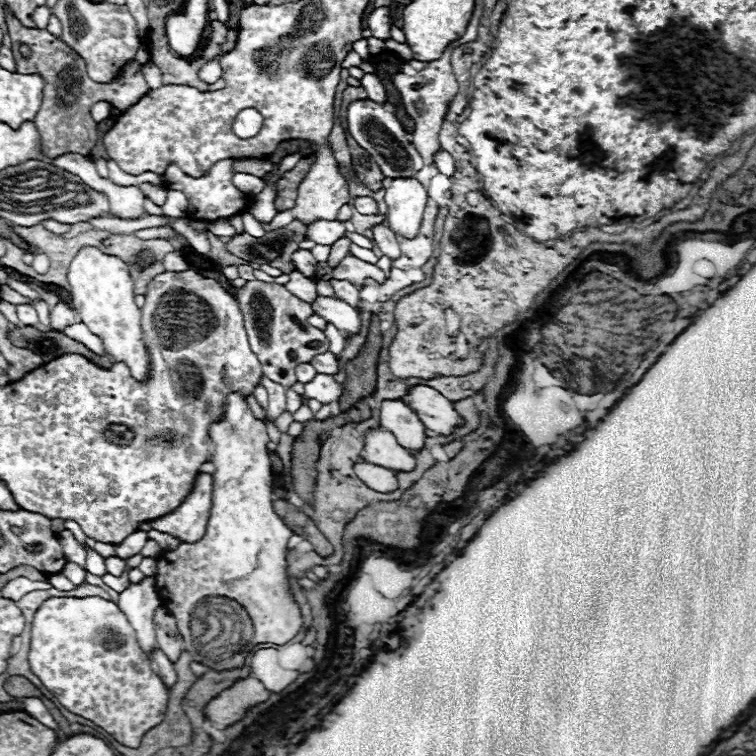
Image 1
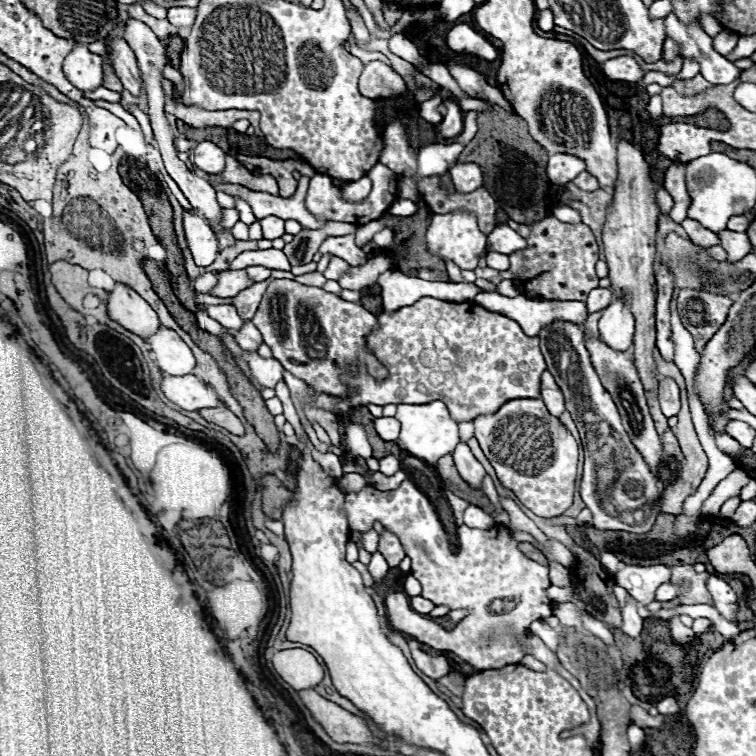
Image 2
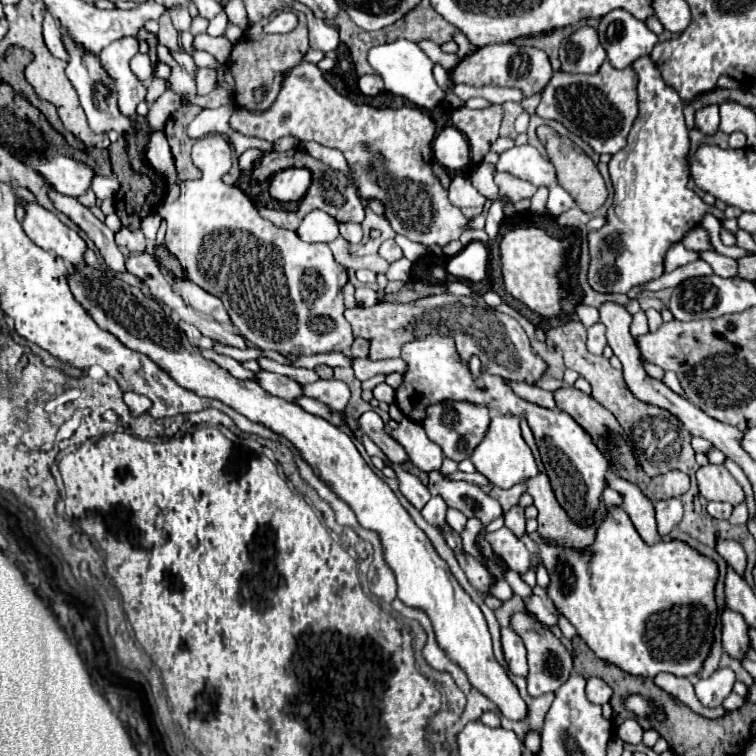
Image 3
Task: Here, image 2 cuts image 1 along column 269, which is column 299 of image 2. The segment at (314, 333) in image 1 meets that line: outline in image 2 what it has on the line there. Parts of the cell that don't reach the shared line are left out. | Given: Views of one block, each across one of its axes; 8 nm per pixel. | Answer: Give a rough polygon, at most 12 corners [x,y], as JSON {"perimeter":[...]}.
{"perimeter":[[270,278],[252,318],[274,358],[328,394],[368,352],[376,316],[316,286]]}

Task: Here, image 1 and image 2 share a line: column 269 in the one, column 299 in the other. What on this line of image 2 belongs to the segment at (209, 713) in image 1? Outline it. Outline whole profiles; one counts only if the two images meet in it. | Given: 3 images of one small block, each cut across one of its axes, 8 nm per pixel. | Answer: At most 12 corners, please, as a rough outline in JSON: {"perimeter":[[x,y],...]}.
{"perimeter":[[318,692],[298,696],[338,744],[374,744],[366,720]]}

